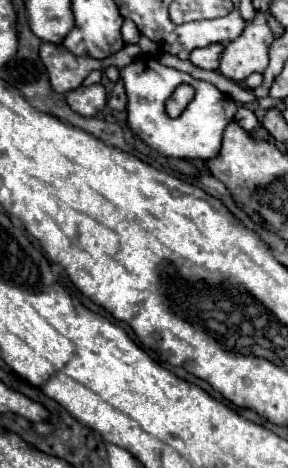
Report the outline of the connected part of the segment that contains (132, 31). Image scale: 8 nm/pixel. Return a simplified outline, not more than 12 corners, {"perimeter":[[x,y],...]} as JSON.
{"perimeter":[[131,20],[123,24],[125,44],[137,44],[141,32],[131,24]]}

